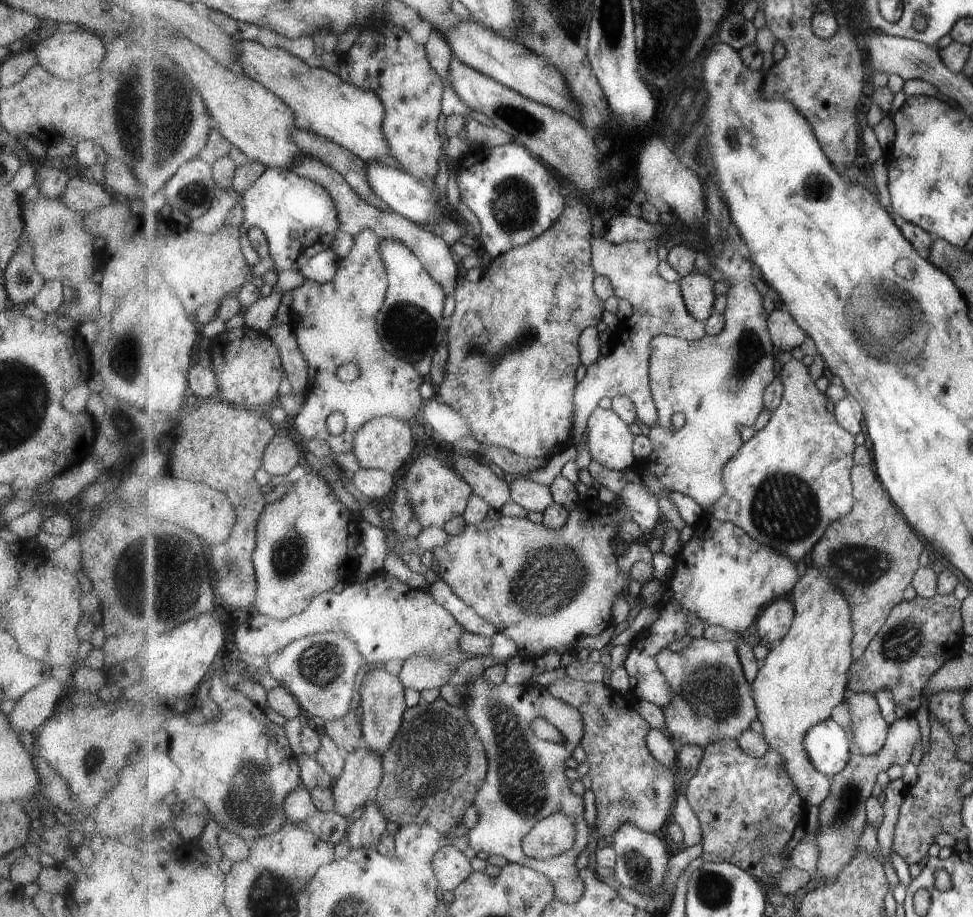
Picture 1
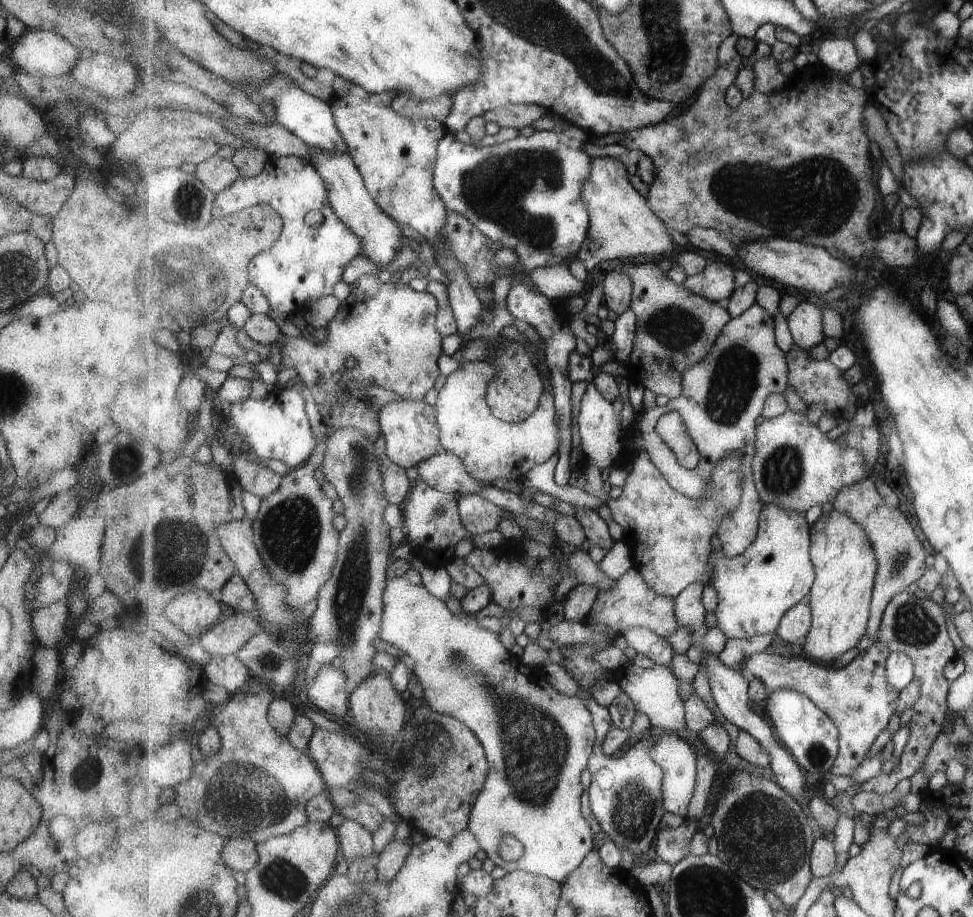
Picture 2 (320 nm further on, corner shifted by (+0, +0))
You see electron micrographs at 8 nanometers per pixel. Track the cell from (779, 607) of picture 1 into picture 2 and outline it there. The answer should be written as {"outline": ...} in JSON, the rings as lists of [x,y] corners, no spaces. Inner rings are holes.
{"outline":[[[800,602],[784,616],[776,634],[791,644],[805,644],[812,629],[812,608],[807,602]]]}

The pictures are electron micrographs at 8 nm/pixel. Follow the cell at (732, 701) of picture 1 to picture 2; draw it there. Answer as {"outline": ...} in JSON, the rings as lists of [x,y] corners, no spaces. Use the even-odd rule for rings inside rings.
{"outline":[[[775,633],[750,639],[727,639],[720,654],[722,661],[730,668],[740,671],[748,656],[770,651],[773,640],[775,640]]]}

